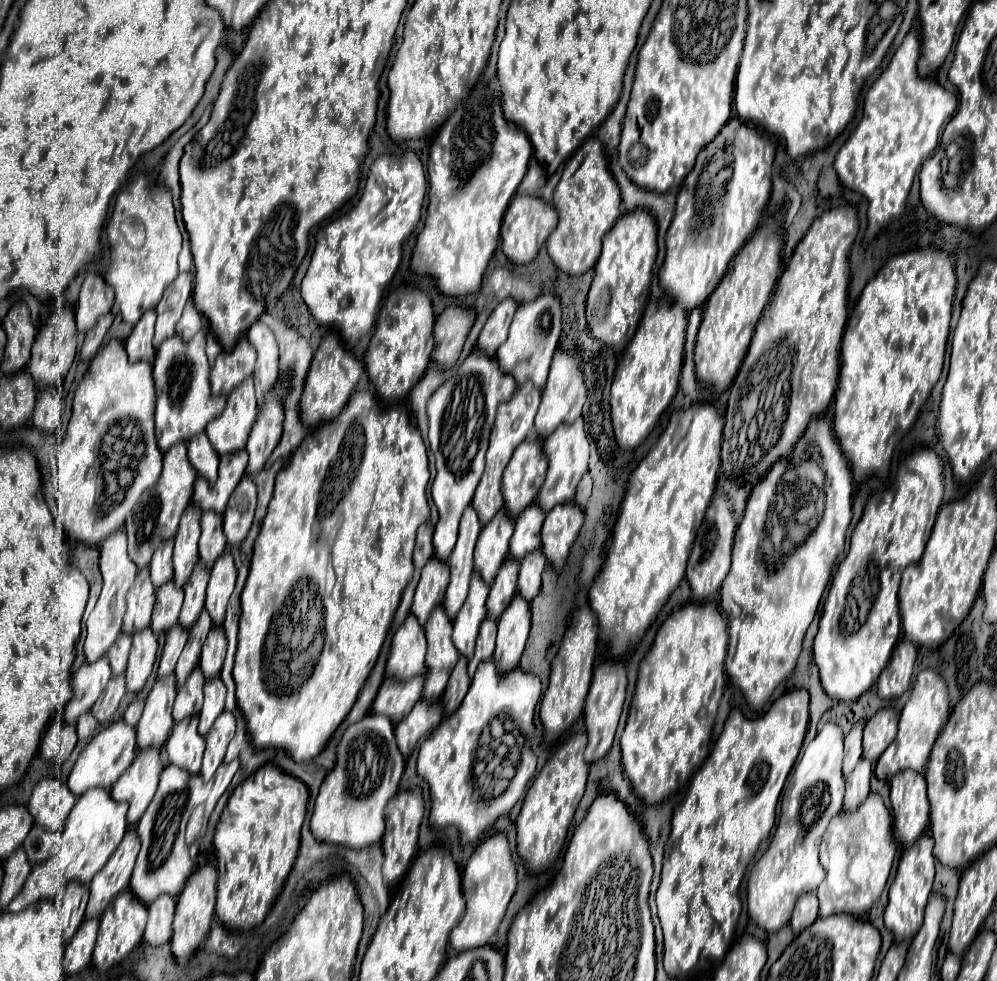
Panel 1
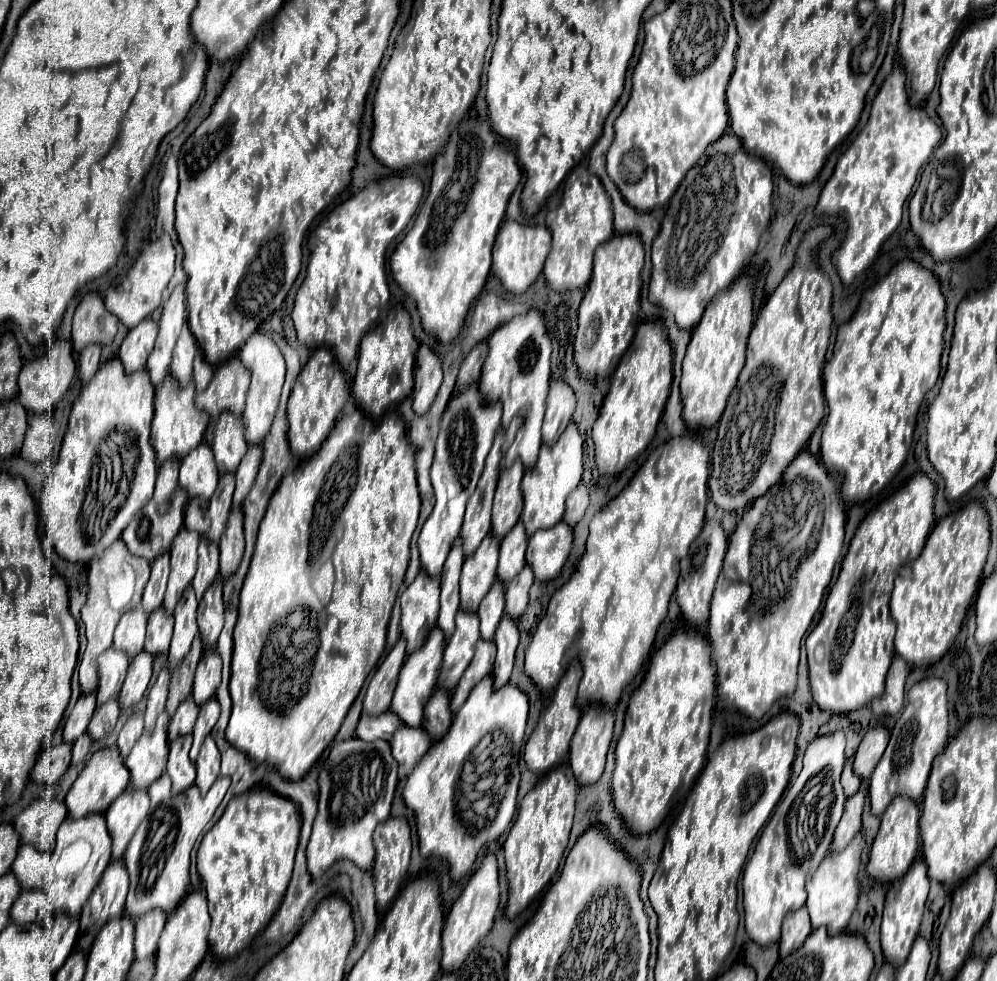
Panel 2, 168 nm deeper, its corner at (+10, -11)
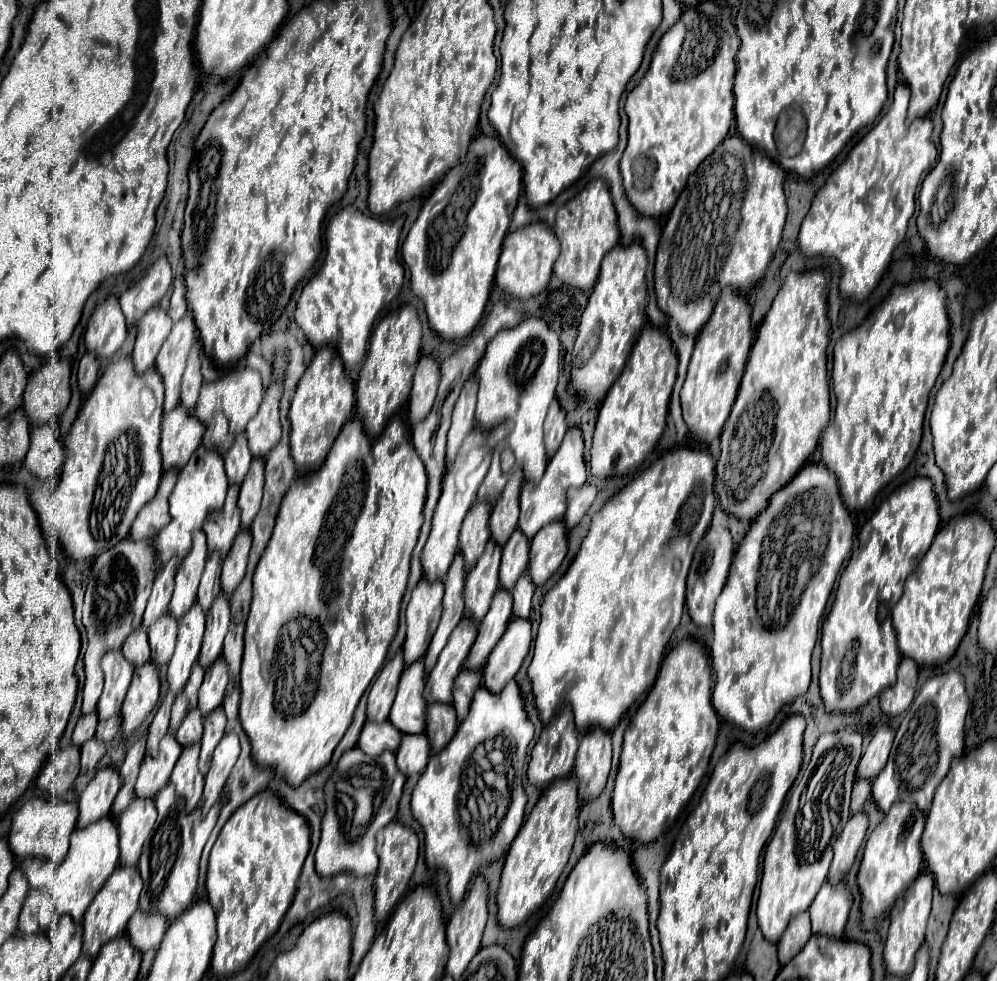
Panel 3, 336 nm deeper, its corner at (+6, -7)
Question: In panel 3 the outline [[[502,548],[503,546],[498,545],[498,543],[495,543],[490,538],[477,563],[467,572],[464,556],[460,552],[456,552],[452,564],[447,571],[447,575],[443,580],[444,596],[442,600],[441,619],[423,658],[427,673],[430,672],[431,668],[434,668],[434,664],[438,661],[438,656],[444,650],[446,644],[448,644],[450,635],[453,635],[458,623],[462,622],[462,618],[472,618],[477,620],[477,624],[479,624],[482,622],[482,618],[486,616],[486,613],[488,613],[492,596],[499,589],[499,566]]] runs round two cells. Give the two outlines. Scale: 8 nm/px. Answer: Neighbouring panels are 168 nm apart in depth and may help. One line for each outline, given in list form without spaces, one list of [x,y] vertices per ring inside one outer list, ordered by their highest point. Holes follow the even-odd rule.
[[[490,538],[477,563],[467,571],[464,584],[465,618],[482,622],[492,596],[499,589],[499,566],[503,546]]]
[[[456,552],[443,580],[444,596],[441,619],[423,658],[427,673],[434,668],[438,656],[448,644],[450,635],[453,635],[458,623],[465,618],[464,584],[466,574],[464,556],[460,552]]]

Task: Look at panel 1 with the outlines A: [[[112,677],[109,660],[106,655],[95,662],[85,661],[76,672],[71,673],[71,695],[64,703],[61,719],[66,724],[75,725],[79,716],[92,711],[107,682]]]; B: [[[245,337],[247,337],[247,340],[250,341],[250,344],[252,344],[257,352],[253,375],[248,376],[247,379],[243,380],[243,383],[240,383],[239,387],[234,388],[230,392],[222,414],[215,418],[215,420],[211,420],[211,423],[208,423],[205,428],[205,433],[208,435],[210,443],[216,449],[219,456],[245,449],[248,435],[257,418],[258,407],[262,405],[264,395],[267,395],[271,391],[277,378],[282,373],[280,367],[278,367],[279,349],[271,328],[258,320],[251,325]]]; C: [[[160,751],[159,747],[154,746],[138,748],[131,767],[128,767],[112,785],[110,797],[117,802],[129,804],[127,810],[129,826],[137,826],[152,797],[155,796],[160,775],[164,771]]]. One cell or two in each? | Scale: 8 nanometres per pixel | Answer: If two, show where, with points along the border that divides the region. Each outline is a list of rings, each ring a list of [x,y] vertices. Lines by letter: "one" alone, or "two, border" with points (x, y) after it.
A: one
B: two, border (253, 375), (254, 394), (259, 404)
C: one

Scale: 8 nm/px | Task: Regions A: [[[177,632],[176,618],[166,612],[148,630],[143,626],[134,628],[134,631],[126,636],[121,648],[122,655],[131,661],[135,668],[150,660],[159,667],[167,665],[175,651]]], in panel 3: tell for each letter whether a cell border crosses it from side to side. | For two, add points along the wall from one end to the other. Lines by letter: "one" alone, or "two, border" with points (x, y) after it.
A: two, border (147, 630), (148, 645), (151, 659)

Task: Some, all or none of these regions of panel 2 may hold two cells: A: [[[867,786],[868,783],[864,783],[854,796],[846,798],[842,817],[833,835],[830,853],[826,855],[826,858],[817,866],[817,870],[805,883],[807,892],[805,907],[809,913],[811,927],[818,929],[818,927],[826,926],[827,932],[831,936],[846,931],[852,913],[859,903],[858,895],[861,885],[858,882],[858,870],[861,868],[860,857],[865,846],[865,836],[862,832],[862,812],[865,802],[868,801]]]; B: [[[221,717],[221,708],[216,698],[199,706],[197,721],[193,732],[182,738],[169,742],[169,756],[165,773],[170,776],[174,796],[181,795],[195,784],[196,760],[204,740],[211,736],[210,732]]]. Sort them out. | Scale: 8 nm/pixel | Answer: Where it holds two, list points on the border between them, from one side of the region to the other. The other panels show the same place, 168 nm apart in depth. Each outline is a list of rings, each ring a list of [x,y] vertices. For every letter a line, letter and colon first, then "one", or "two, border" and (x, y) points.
A: two, border (861, 831), (840, 851), (830, 853)
B: two, border (192, 733), (192, 743), (188, 755), (194, 764)

